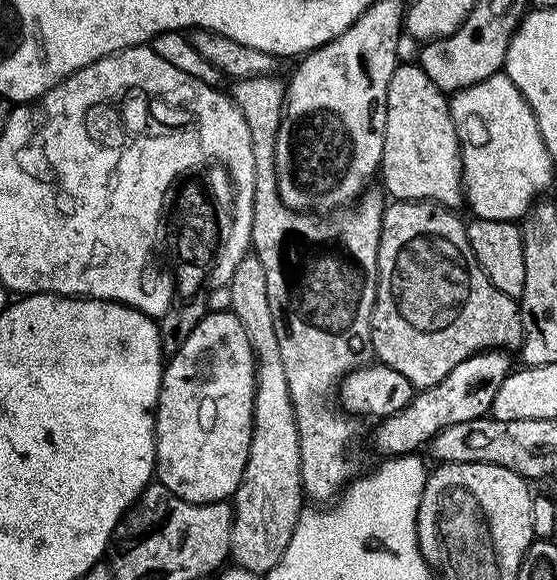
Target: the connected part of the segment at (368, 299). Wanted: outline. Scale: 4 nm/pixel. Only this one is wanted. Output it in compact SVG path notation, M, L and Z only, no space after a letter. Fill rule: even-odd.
M277 75L257 76L256 78L244 78L243 80L233 81L232 99L234 104L244 114L244 122L248 122L248 134L252 138L252 162L254 163L254 193L252 194L252 252L260 258L264 270L268 274L268 306L272 306L272 318L276 326L276 342L280 342L280 359L284 362L284 374L288 378L288 394L292 398L292 406L296 414L298 423L298 437L300 438L300 474L302 475L302 490L307 501L313 502L318 506L326 506L331 503L345 489L351 480L359 475L360 469L354 461L354 456L350 451L354 448L354 439L358 436L359 421L355 417L342 411L341 407L335 406L336 393L339 384L343 379L361 368L371 363L374 356L374 347L370 337L370 327L372 326L372 310L376 302L378 293L378 255L380 254L380 230L382 229L382 216L386 213L387 201L383 193L374 186L367 187L366 191L358 197L356 203L347 211L347 216L339 215L334 228L329 228L325 224L325 219L319 218L313 212L296 212L293 208L284 203L277 190L277 172L274 165L274 155L276 154L277 128L281 124L283 109L286 106L287 85L281 80L278 81Z

